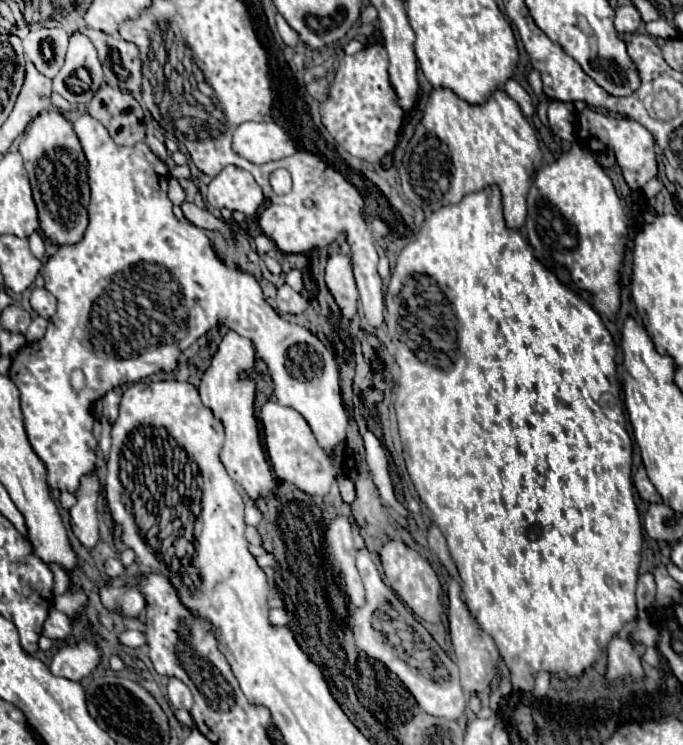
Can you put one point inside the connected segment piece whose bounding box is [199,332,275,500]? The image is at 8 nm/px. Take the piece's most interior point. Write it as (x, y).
(231, 400)

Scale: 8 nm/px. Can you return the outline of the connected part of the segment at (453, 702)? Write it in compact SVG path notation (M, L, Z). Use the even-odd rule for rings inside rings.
M367 548L357 550L357 570L363 578L367 590L365 608L357 610L353 616L353 634L357 646L371 658L383 662L399 680L409 688L419 708L431 716L457 720L465 714L467 698L459 684L459 670L451 662L451 658L437 646L431 634L413 618L413 614L401 604L391 588L387 588L381 580L381 574L375 562L369 556Z

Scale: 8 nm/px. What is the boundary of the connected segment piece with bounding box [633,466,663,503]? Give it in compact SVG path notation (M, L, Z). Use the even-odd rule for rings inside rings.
M640 466L633 476L633 484L637 488L640 497L650 503L663 503L661 496L658 494L651 480L647 478L647 473L644 466Z

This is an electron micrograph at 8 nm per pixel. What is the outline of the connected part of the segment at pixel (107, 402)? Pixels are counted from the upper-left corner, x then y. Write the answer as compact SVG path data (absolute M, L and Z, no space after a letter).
M109 391L101 399L103 405L102 415L113 424L119 414L119 404L121 396L118 395L115 391Z

